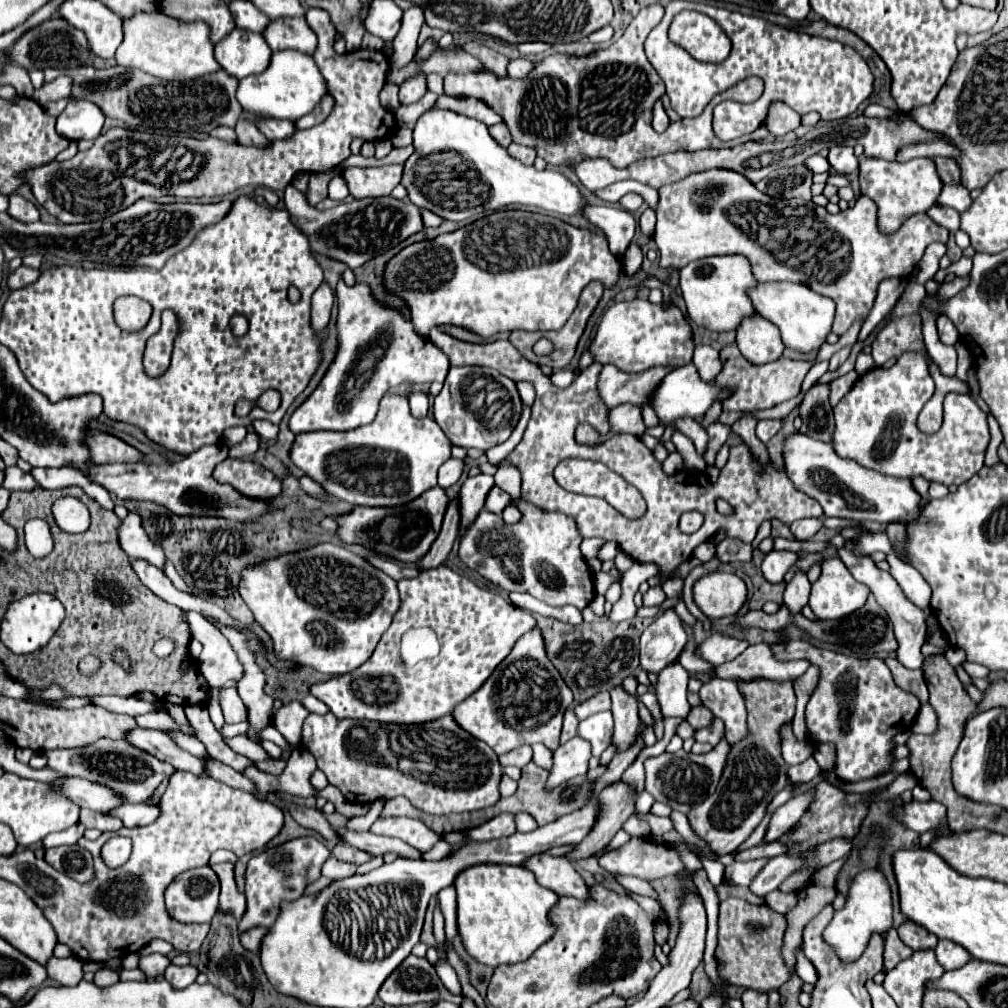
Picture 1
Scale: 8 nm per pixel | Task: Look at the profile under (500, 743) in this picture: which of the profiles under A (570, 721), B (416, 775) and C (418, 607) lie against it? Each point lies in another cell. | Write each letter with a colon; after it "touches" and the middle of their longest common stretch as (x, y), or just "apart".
A: touches (561, 723)
B: touches (474, 736)
C: touches (493, 672)

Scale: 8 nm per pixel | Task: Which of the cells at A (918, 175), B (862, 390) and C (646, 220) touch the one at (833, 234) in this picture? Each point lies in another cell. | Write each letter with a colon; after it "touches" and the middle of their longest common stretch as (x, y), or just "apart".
A: touches (875, 217)
B: apart
C: touches (655, 224)

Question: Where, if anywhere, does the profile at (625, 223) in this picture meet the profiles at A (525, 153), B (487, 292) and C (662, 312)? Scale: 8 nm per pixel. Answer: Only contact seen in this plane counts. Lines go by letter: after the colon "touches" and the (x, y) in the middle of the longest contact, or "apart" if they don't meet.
A: apart
B: touches (609, 248)
C: apart

